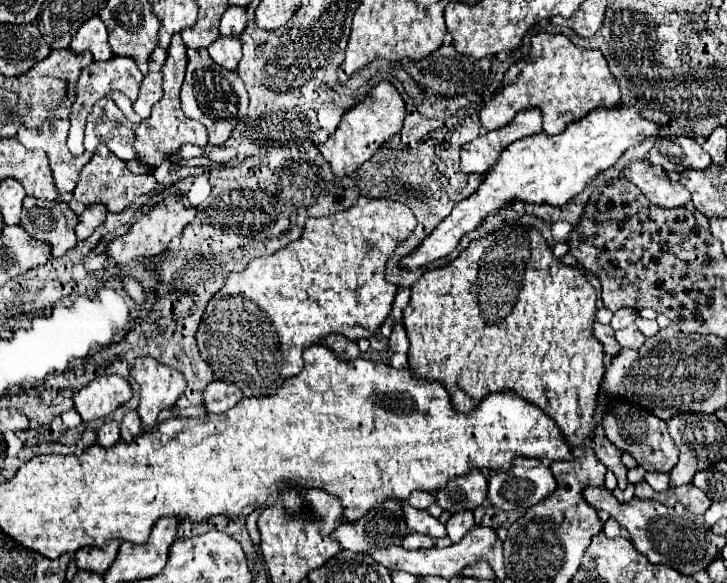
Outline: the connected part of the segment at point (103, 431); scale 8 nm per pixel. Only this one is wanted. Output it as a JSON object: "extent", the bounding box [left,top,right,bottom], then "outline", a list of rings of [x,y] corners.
{"extent":[97,422,119,448],"outline":[[[107,422],[97,430],[97,442],[103,448],[111,448],[119,442],[119,424],[117,422]]]}

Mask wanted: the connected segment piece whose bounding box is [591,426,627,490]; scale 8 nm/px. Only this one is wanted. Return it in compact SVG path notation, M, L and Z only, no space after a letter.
M601 426L595 430L595 436L591 440L591 448L595 450L597 458L615 474L617 488L625 490L625 486L627 486L627 466L621 462L621 450L605 438Z

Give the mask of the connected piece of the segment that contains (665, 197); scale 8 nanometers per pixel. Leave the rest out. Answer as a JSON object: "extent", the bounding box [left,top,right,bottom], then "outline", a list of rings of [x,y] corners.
{"extent":[623,160,691,208],"outline":[[[637,160],[623,170],[623,176],[631,180],[655,206],[661,208],[681,208],[691,200],[691,194],[679,186],[679,182],[669,180],[661,166],[653,166],[647,160]]]}

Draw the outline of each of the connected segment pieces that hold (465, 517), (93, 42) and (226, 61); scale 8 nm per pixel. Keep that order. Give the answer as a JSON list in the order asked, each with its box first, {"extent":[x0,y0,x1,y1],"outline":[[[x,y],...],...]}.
[{"extent":[445,510,475,542],"outline":[[[463,510],[463,512],[453,514],[453,516],[447,520],[447,524],[445,524],[447,536],[449,536],[453,542],[459,542],[459,540],[467,534],[467,530],[473,528],[473,526],[475,526],[475,518],[473,518],[473,512],[471,512],[471,510]]]},{"extent":[69,16,113,60],"outline":[[[99,16],[89,18],[79,28],[79,32],[71,40],[71,46],[69,48],[75,54],[81,54],[81,52],[89,50],[95,60],[109,60],[113,56],[111,46],[107,42],[107,28],[105,28],[105,24],[103,24],[103,20]]]},{"extent":[207,38,241,72],"outline":[[[217,38],[207,52],[221,68],[235,72],[241,60],[241,42],[239,38]]]}]

